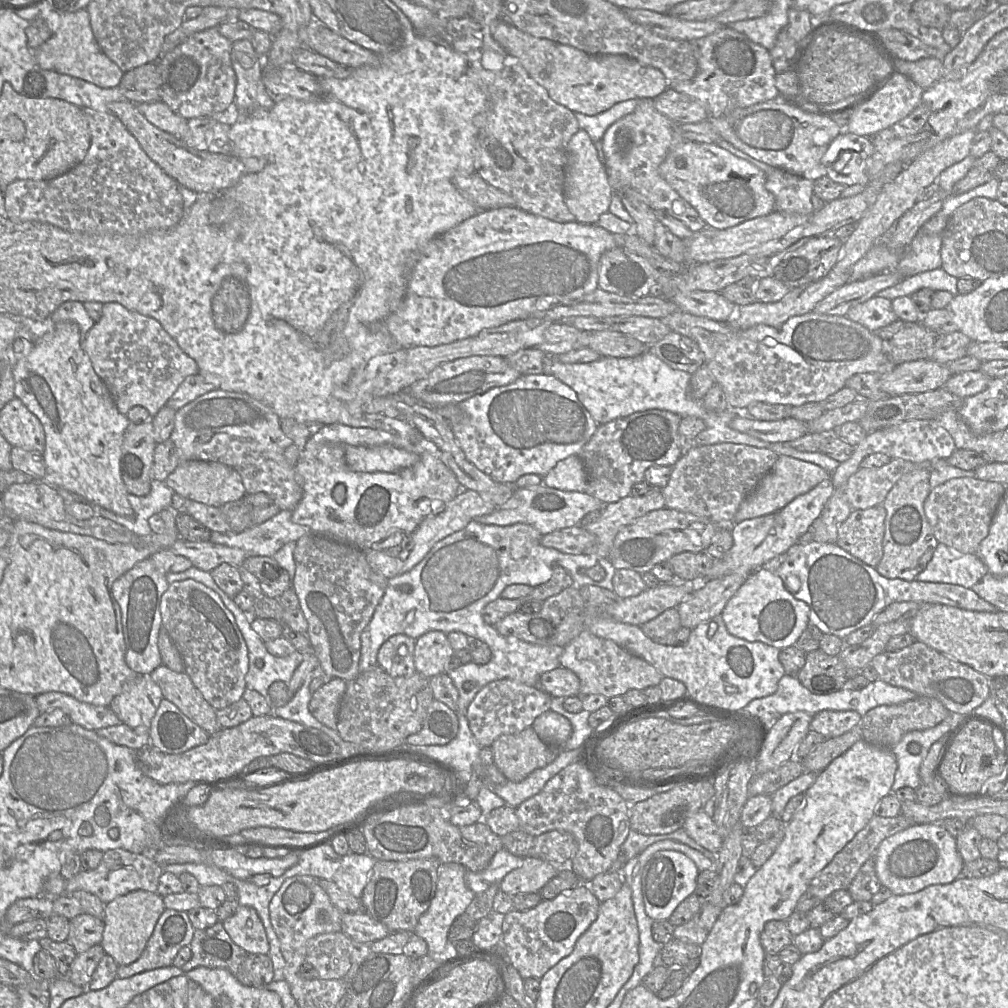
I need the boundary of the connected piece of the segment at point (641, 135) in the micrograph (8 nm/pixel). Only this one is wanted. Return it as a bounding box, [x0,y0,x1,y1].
[601,99,706,233]

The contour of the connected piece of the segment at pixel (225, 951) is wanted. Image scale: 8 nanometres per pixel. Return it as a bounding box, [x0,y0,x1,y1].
[181,922,253,986]

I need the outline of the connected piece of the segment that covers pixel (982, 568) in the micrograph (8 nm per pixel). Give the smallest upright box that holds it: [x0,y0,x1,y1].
[915,543,987,589]

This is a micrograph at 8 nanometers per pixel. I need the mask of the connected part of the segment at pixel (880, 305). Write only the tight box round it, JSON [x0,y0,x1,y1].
[845,296,898,332]

